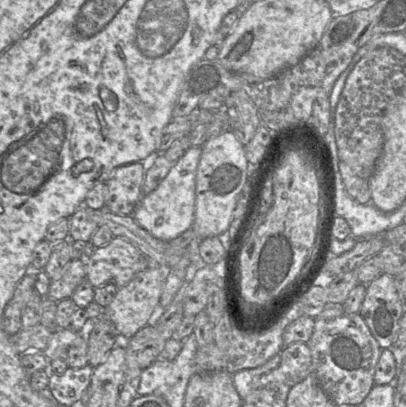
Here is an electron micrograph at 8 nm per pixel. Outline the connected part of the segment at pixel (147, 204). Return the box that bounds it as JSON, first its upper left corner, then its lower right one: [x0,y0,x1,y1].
[133,146,202,242]

